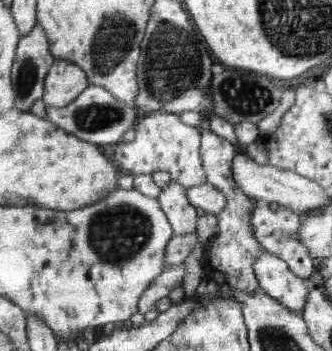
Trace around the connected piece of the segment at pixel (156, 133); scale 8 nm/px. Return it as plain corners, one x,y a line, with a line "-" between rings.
158,110
153,113
141,114
136,124
136,138
132,142
120,142
113,154
114,162
120,168
129,170
132,175
152,175
158,171
168,172
174,181
190,188
209,182
204,162
202,162
201,131
195,126
184,124
179,114

